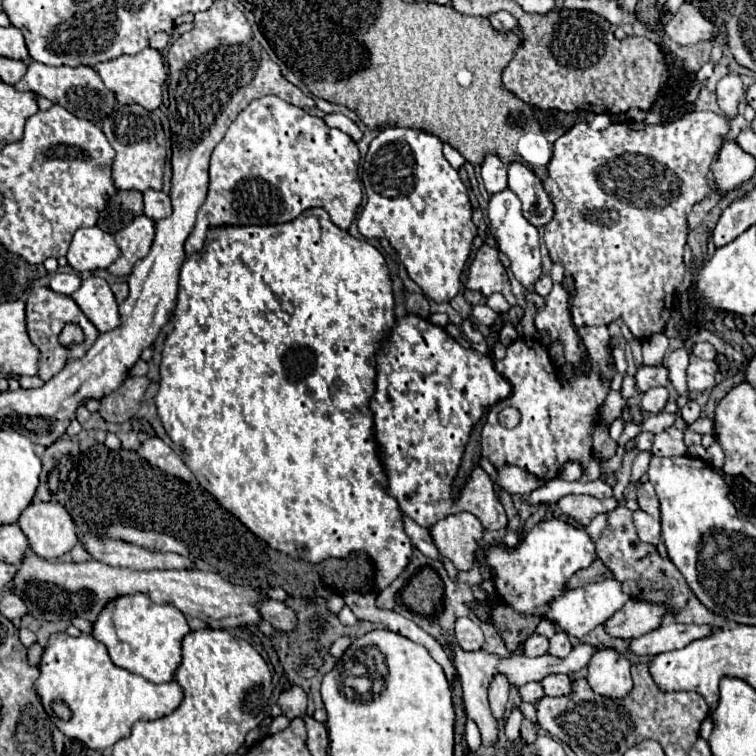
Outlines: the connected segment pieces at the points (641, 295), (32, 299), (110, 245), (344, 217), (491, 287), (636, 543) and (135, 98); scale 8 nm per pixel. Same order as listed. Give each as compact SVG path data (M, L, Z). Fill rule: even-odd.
M691 111L687 115L683 115L681 119L669 123L669 125L645 125L645 127L635 127L629 121L623 123L613 123L609 125L605 131L593 131L589 129L587 123L575 123L565 135L561 135L555 143L553 143L553 157L547 165L547 177L543 179L543 187L549 193L555 213L553 219L545 225L545 233L543 239L547 243L549 249L549 257L553 263L561 263L565 267L567 273L571 273L573 281L575 281L575 295L573 295L573 303L571 303L571 317L575 327L581 325L609 325L617 319L623 319L625 325L631 329L635 339L645 339L649 335L661 333L673 313L673 301L675 301L675 293L683 283L683 275L685 275L685 265L683 265L683 251L685 251L685 243L687 243L687 215L691 213L691 207L701 201L711 189L711 185L707 183L705 175L709 173L711 161L715 159L715 155L721 149L723 143L723 135L729 133L729 119L711 111Z
M37 287L29 293L29 299L27 299L27 331L29 331L29 337L31 341L39 347L41 351L41 361L39 361L39 377L43 381L49 381L53 375L57 375L63 365L67 363L69 357L83 357L87 353L87 349L91 349L91 345L95 343L95 339L99 337L99 331L95 329L95 325L83 315L83 311L77 307L77 303L69 297L69 295L59 295L55 293L53 289L49 287ZM65 323L77 323L83 333L85 333L85 343L81 345L75 345L73 349L65 349L59 345L57 337L59 337L59 331Z
M99 227L77 229L67 251L67 261L75 271L107 269L121 255L113 235Z
M277 95L253 99L213 149L209 193L193 233L185 241L185 257L203 247L211 227L277 225L293 221L311 207L325 209L339 229L349 229L361 205L357 167L359 149L347 133L327 127L321 117L309 115Z
M483 243L475 253L475 259L469 265L469 275L465 281L467 289L481 291L485 297L491 293L503 293L509 301L511 299L511 283L503 263L499 261L499 251Z
M619 505L609 513L609 523L597 541L597 557L605 563L605 567L613 573L615 581L621 583L623 593L627 593L631 599L667 605L671 609L671 615L687 605L687 599L691 595L687 581L669 559L663 559L657 553L653 545L639 541L631 511L625 505Z
M145 47L137 55L121 55L117 59L95 65L95 69L101 75L107 89L115 91L117 101L121 105L139 103L147 111L153 111L161 105L161 101L163 101L163 83L167 81L167 65L163 61L161 51L157 51L153 47Z

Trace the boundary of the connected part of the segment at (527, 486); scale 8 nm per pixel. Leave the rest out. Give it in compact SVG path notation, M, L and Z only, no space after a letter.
M503 467L499 471L499 485L507 491L507 493L521 493L521 495L529 495L533 489L541 487L541 481L531 475L525 473L519 467Z

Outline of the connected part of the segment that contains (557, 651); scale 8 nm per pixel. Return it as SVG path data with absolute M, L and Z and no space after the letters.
M557 631L551 637L551 649L549 649L549 653L555 655L555 657L567 657L569 651L571 651L571 641L569 641L567 633L565 631Z

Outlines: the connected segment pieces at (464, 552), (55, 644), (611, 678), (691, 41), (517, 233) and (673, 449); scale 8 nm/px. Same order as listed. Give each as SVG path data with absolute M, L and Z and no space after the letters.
M471 513L449 515L431 527L437 549L445 557L449 557L461 571L473 567L475 551L479 547L479 541L483 539L483 533L485 527Z
M53 633L49 637L45 649L43 649L39 671L41 671L41 675L35 681L35 691L37 691L37 695L41 699L47 715L51 717L51 721L67 737L79 739L89 749L97 749L97 751L109 749L109 747L115 745L115 741L127 737L133 723L153 721L157 717L173 713L179 707L181 699L183 699L183 691L179 689L179 685L175 681L155 685L155 683L143 679L141 675L129 673L129 671L125 671L121 667L115 667L111 663L111 659L109 659L109 653L107 653L105 645L95 641L91 635L69 637L67 633Z
M601 647L591 657L587 681L597 695L609 699L625 699L633 689L629 669L631 665L621 653L611 647Z
M683 3L667 21L665 33L679 45L695 45L697 41L707 41L711 35L715 35L715 29L711 29L711 23L705 21L697 7Z
M505 189L501 193L495 193L489 201L487 207L487 215L499 245L499 251L507 255L509 263L511 263L511 271L517 277L517 281L523 287L531 287L539 277L541 277L541 255L539 255L539 231L535 225L531 225L523 213L521 213L521 201L519 197L511 191Z
M677 419L671 429L655 435L655 443L651 447L653 455L659 455L659 457L685 455L687 453L687 447L683 443L683 429L685 429L685 421L683 419Z

